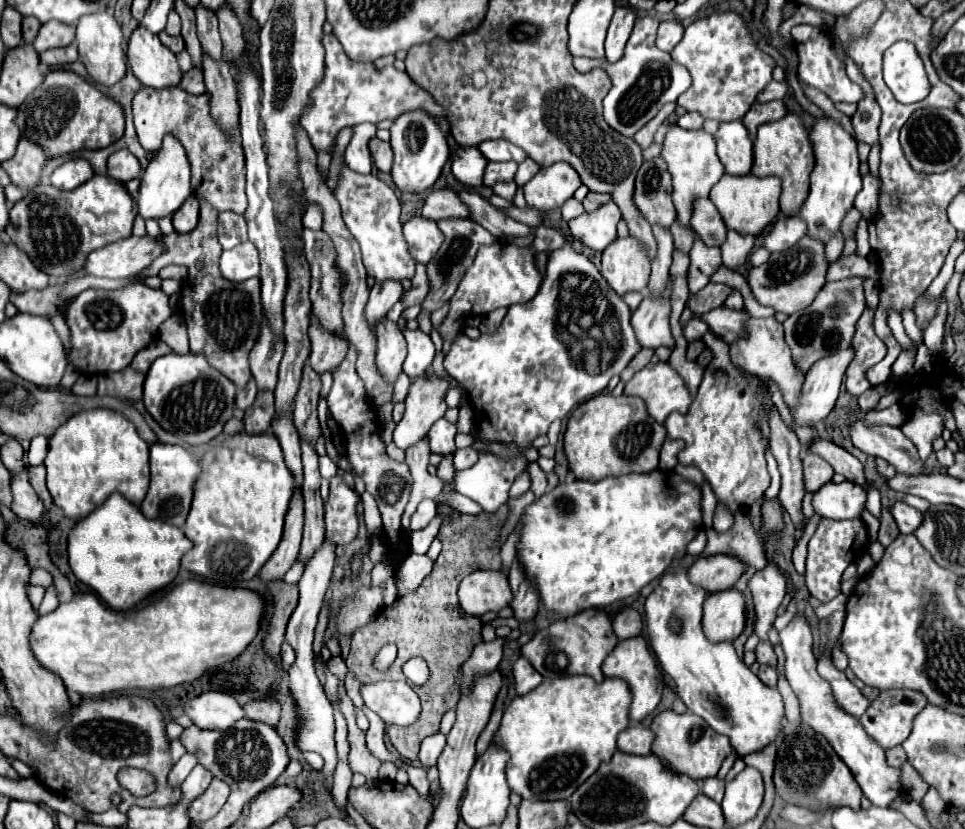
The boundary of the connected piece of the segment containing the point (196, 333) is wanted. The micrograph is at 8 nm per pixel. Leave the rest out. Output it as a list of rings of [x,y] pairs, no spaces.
[[[201,204],[199,224],[189,234],[161,236],[161,244],[165,244],[165,252],[153,260],[149,268],[145,268],[137,278],[143,280],[153,276],[153,266],[167,266],[169,262],[177,262],[189,270],[189,276],[183,284],[181,292],[181,314],[189,332],[191,352],[205,354],[209,364],[225,374],[233,384],[243,390],[251,380],[249,370],[249,352],[259,340],[261,324],[263,324],[263,308],[261,308],[261,284],[259,278],[249,278],[245,282],[229,282],[219,272],[221,246],[217,242],[217,212],[213,208],[205,208]]]

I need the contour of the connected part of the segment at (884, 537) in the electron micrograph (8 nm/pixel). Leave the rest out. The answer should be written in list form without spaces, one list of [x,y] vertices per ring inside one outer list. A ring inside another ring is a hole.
[[[883,508],[883,510],[881,510],[881,528],[879,528],[877,540],[879,540],[883,546],[889,546],[889,544],[897,538],[897,534],[899,534],[899,528],[897,528],[897,524],[895,524],[891,512],[889,512],[887,508]]]

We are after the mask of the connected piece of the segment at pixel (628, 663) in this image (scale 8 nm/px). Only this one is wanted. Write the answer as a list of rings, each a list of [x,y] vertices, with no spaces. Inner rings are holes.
[[[637,636],[637,638],[629,638],[629,640],[619,642],[615,646],[615,650],[605,658],[601,670],[607,678],[621,678],[629,684],[629,690],[633,694],[633,702],[629,708],[631,722],[641,722],[647,714],[651,714],[657,708],[657,704],[661,700],[661,692],[663,692],[663,674],[659,670],[659,666],[655,664],[653,656],[649,654],[645,638]]]

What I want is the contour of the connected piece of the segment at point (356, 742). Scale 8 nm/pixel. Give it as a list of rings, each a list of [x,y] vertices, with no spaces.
[[[357,728],[357,734],[349,734],[349,744],[351,744],[351,752],[349,752],[349,766],[355,772],[365,774],[367,784],[373,784],[373,780],[377,780],[377,770],[379,770],[379,760],[373,758],[367,748],[365,748],[365,734]]]

